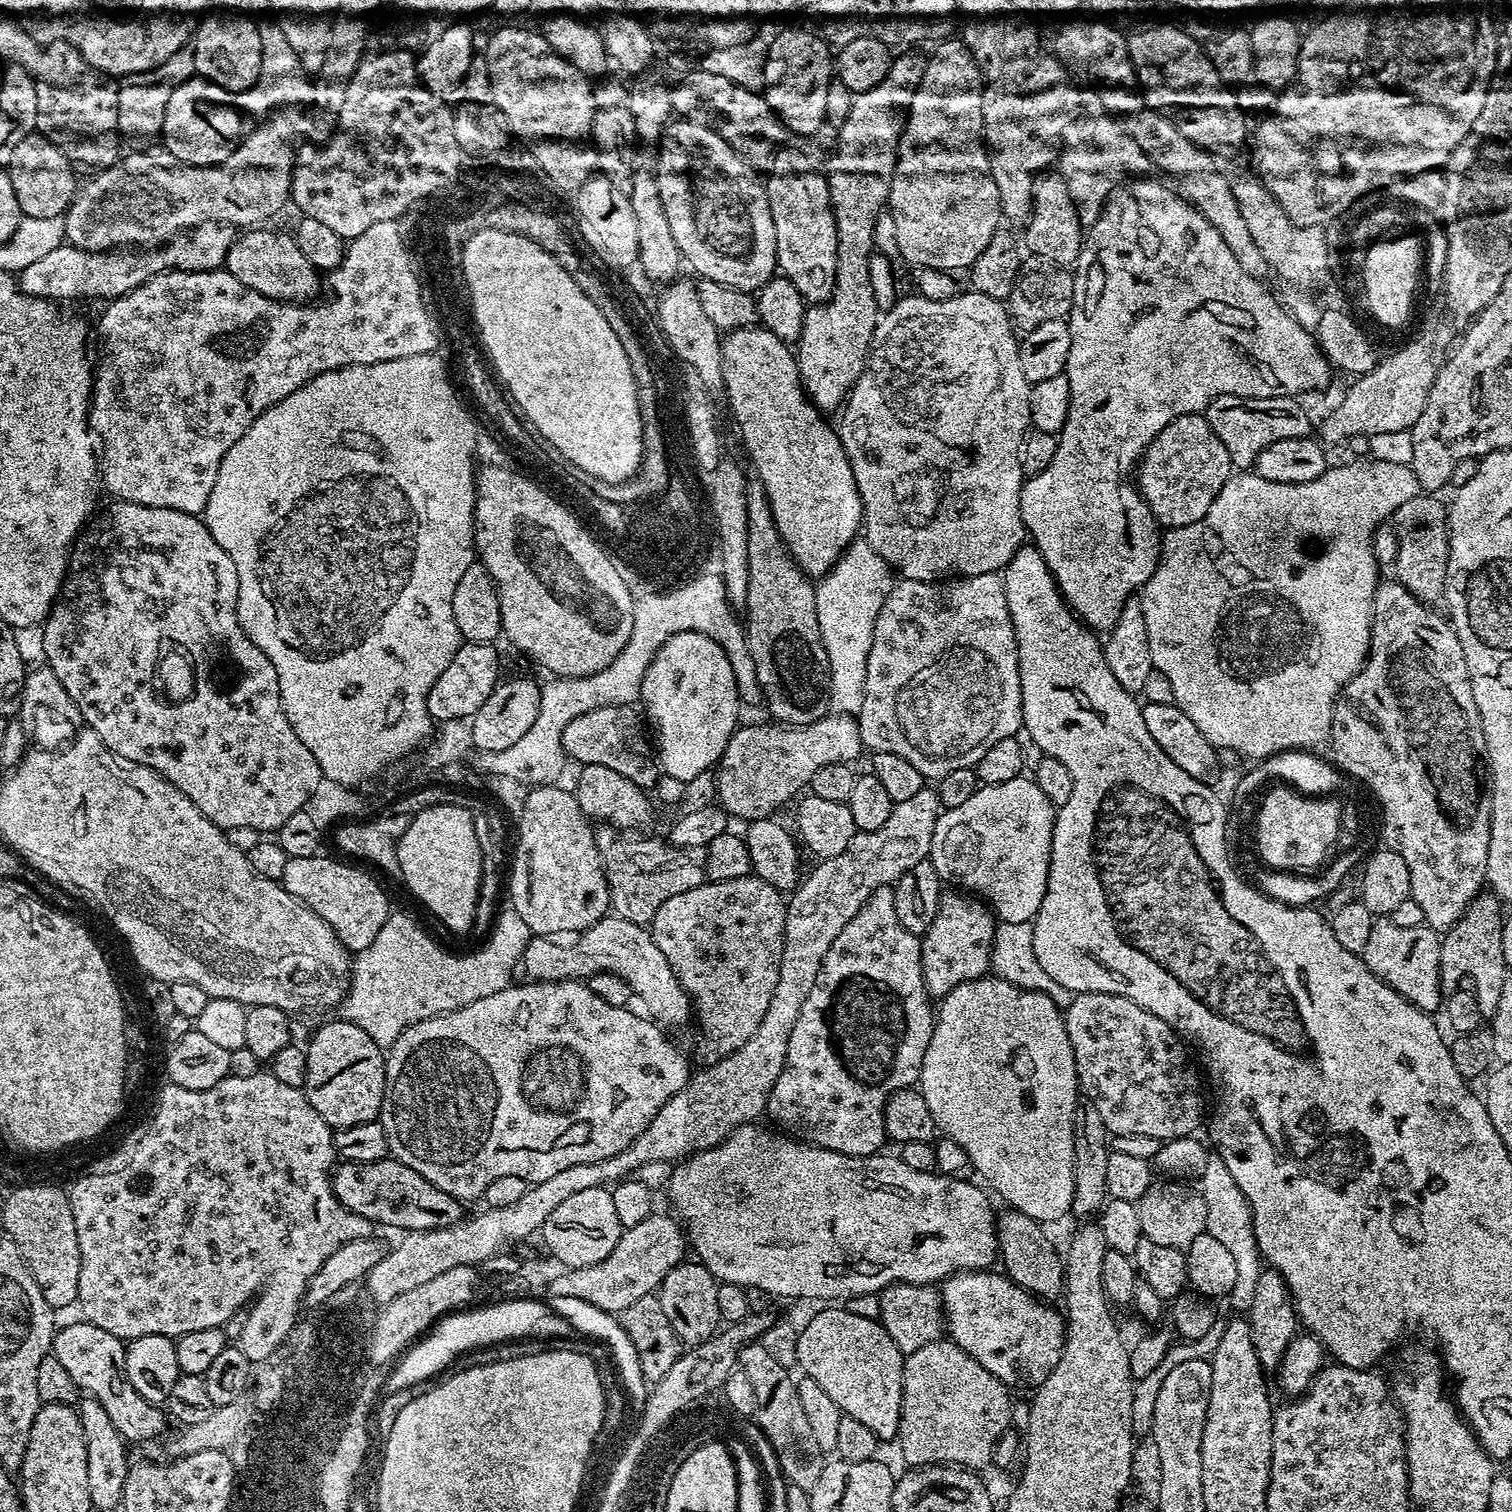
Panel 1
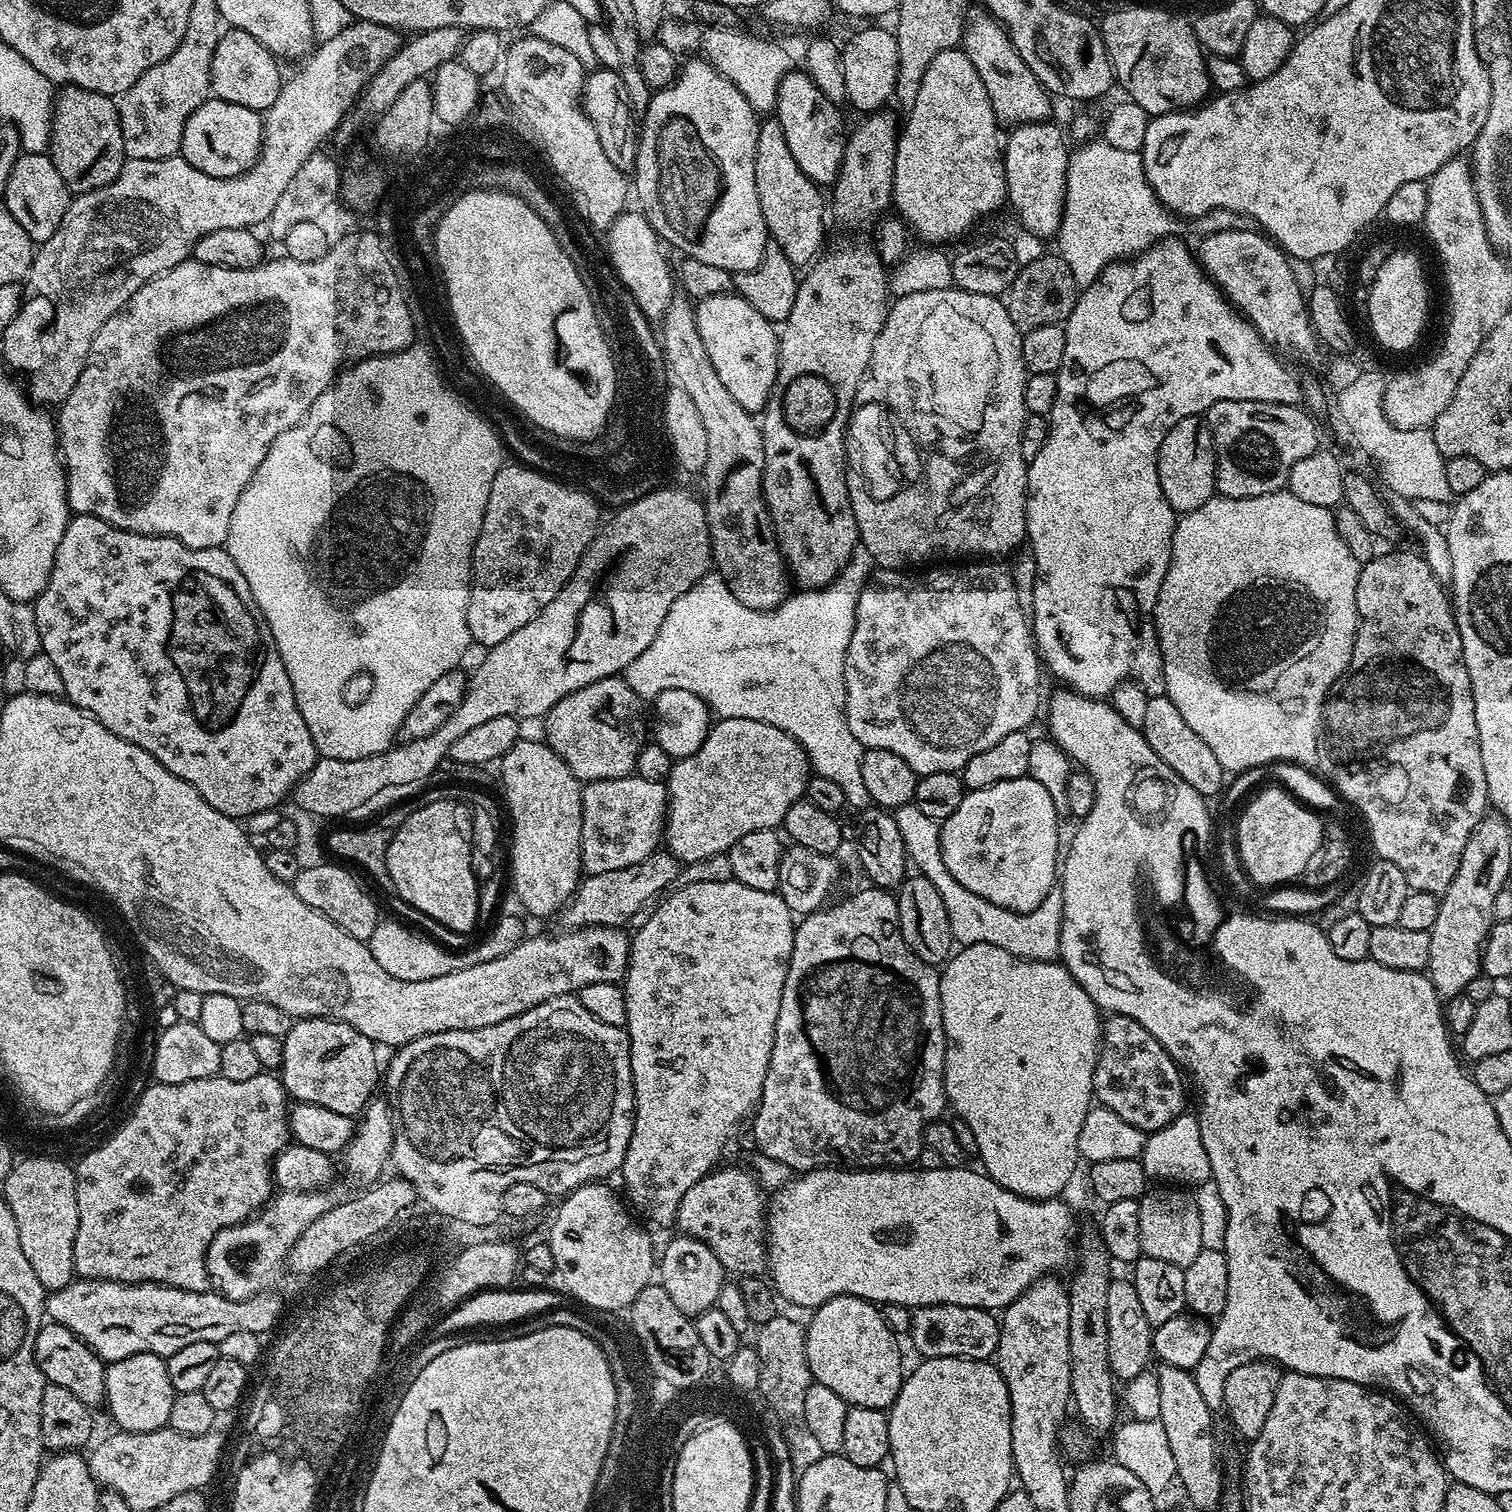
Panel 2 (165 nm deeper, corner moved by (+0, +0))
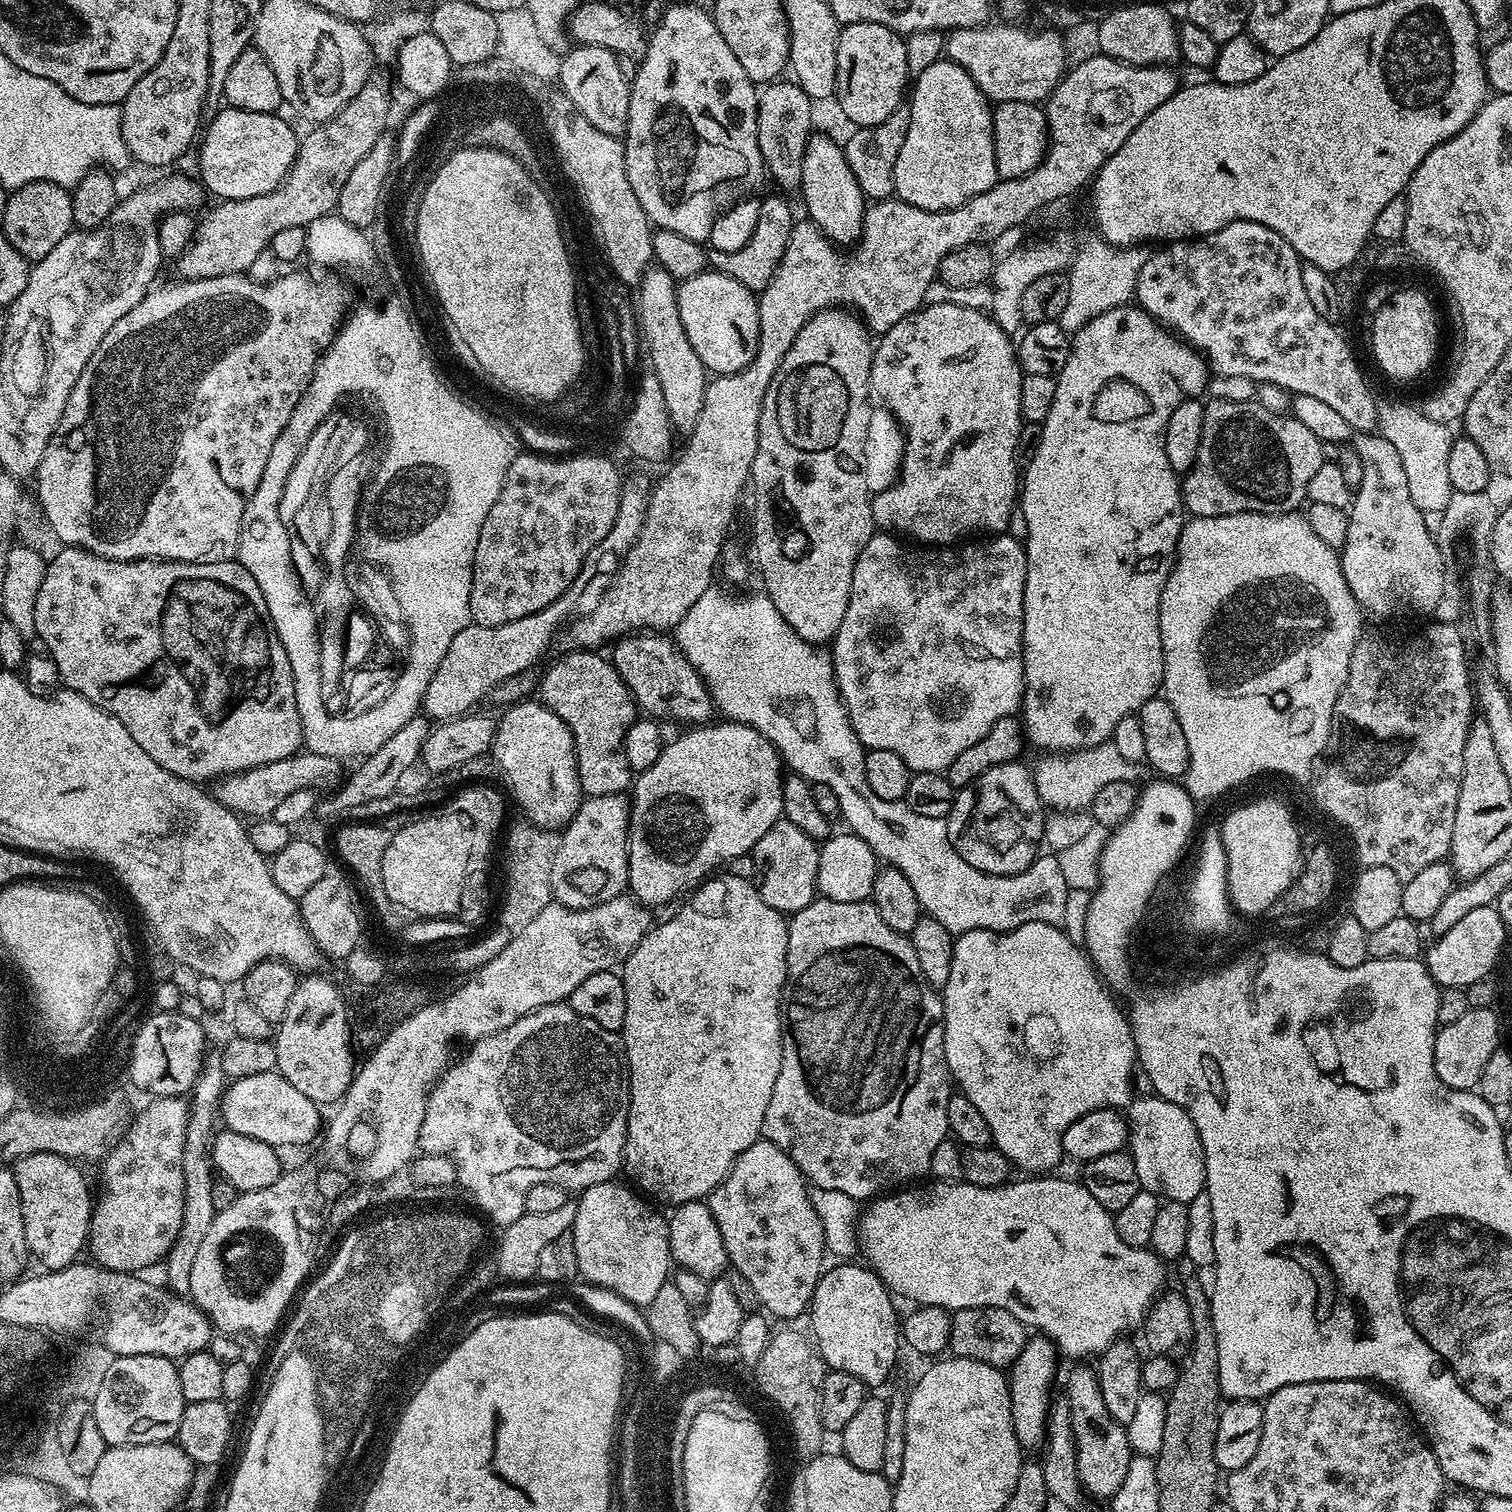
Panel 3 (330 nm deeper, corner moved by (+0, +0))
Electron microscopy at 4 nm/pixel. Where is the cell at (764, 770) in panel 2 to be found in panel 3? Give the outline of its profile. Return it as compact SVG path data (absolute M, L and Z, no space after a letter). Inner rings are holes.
M709 722L703 726L693 727L691 730L684 730L677 740L669 739L664 745L662 754L658 754L658 762L650 766L650 770L639 773L635 777L630 789L630 811L628 813L628 887L631 893L640 904L653 906L652 904L668 904L675 896L683 897L691 893L709 874L715 873L730 858L747 856L751 853L752 847L774 826L782 816L782 790L784 789L784 776L780 753L776 747L768 741L758 730L754 730L745 724L734 724L731 722L720 722L716 724Z

